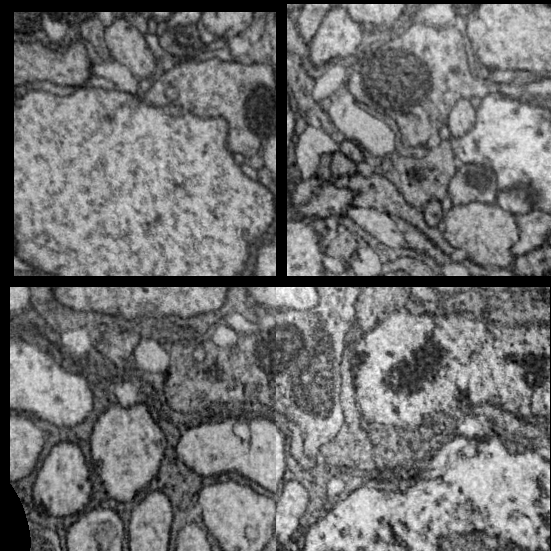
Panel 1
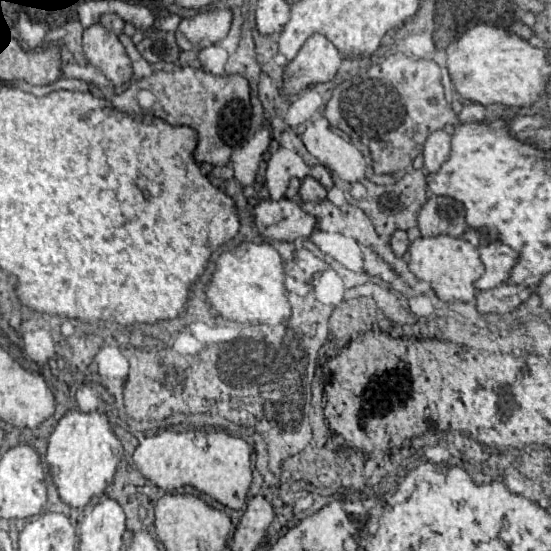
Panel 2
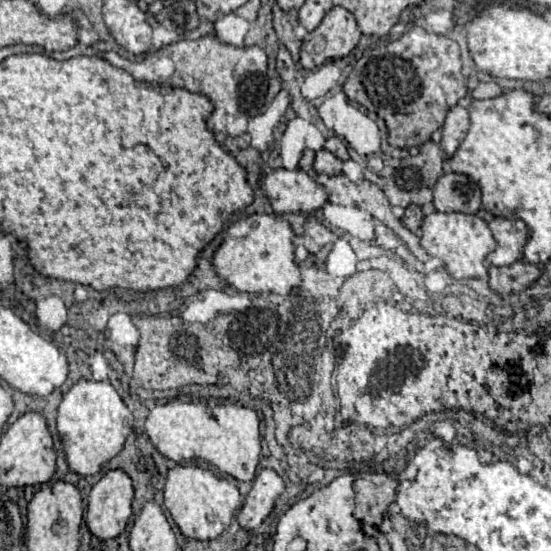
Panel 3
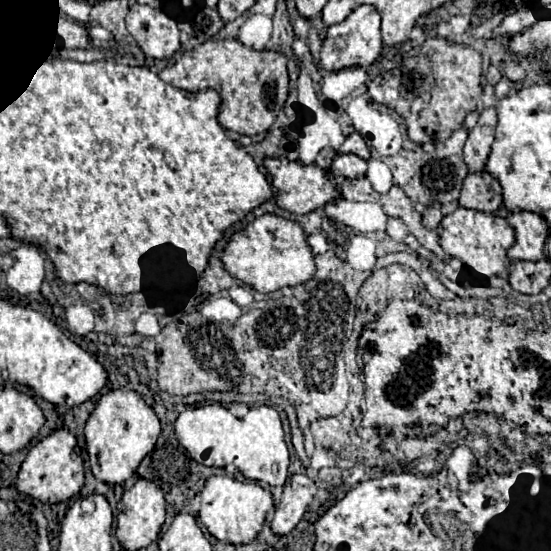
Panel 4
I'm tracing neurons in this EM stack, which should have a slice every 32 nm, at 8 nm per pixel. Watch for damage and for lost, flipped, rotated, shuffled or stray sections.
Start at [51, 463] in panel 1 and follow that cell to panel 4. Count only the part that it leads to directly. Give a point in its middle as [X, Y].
[53, 473]

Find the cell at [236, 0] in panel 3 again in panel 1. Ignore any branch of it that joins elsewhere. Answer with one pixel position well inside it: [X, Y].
[231, 17]

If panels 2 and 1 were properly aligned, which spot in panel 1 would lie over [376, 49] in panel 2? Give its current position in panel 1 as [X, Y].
[396, 22]

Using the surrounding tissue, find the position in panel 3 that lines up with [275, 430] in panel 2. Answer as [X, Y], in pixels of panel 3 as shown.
[286, 401]

